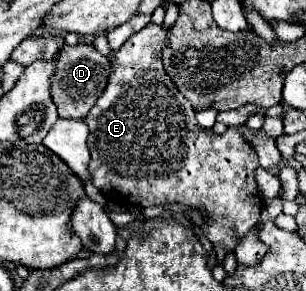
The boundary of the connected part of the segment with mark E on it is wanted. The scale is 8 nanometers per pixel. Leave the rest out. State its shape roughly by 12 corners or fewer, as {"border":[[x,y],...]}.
{"border":[[150,22],[84,118],[90,182],[204,208],[218,264],[260,218],[258,156],[198,126]]}

